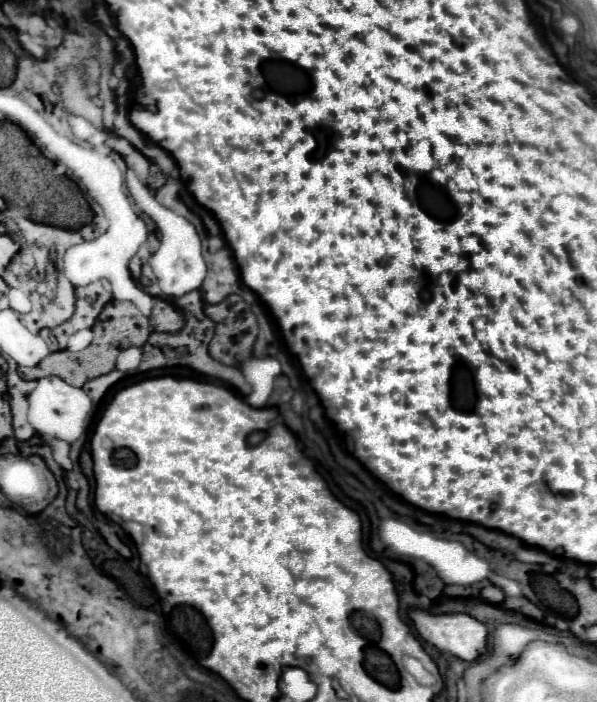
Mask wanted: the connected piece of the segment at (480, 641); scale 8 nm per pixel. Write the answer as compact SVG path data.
M410 608L408 616L414 622L418 634L428 644L436 646L440 652L450 652L452 656L456 656L460 660L472 662L472 660L478 658L480 652L486 650L488 628L480 620L476 620L476 618L468 616L468 614L430 614L430 612L424 612L420 608Z

